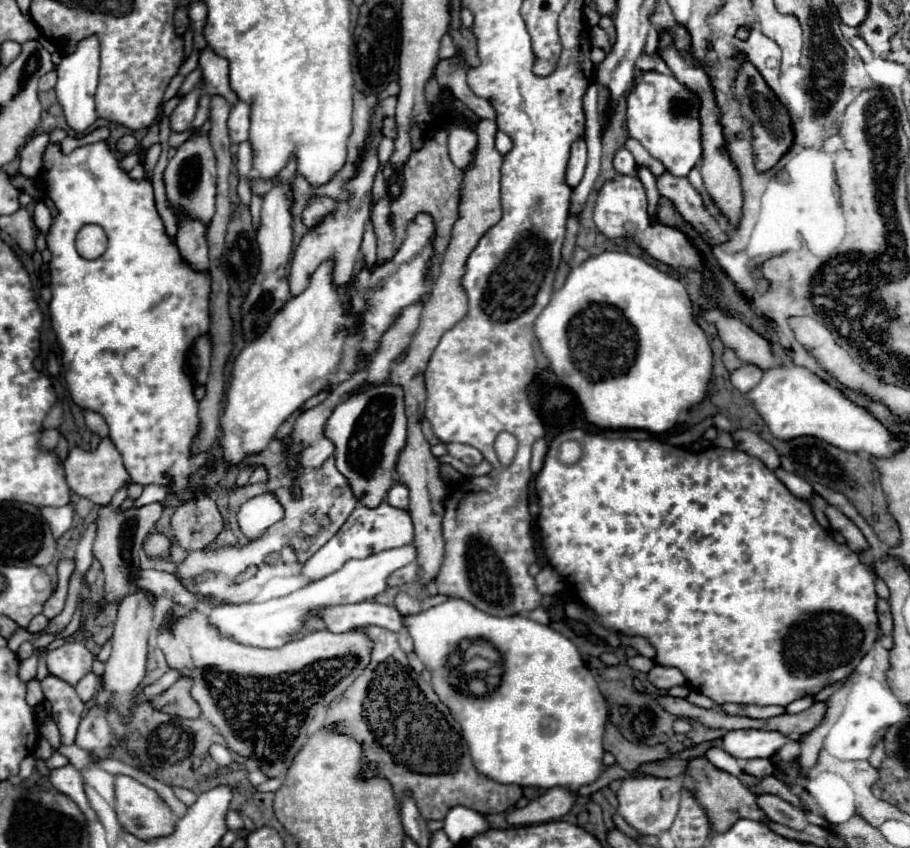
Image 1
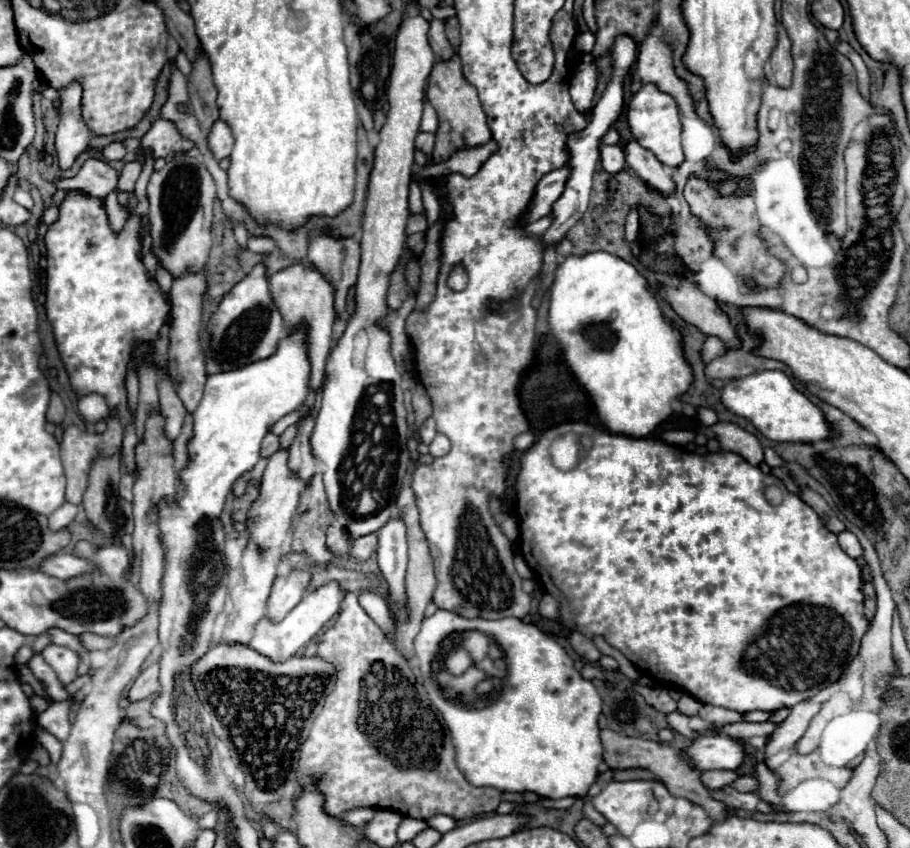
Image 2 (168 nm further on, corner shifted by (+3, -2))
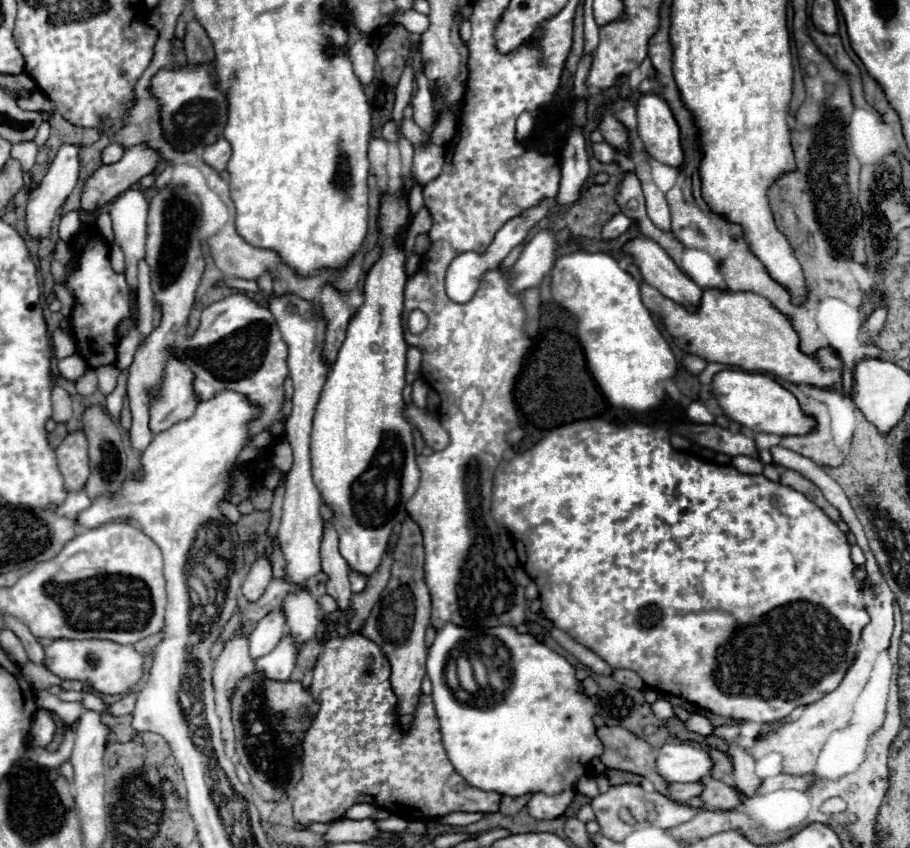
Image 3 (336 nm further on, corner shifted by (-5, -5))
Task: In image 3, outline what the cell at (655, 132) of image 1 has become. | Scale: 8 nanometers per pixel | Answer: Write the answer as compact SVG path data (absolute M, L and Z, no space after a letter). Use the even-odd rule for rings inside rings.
M644 94L636 106L638 121L637 132L644 142L644 150L658 162L666 166L678 168L682 164L682 148L680 148L680 130L668 108L668 102L656 94Z

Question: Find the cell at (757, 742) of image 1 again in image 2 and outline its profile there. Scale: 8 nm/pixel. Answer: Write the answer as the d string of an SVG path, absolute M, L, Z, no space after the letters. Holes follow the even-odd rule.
M708 735L696 737L688 749L684 749L690 763L702 771L708 769L738 769L744 761L744 745L732 737Z

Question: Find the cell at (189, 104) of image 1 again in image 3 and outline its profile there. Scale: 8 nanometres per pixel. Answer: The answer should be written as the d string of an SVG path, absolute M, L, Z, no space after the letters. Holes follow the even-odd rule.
M144 144L140 146L134 146L134 148L128 148L122 156L120 162L116 164L110 164L110 166L100 166L94 174L90 174L90 178L86 180L82 192L80 192L80 210L82 212L96 212L100 210L102 206L106 206L108 202L112 202L114 198L118 198L120 194L124 194L132 184L136 184L142 176L150 174L154 170L154 166L160 162L160 154Z

